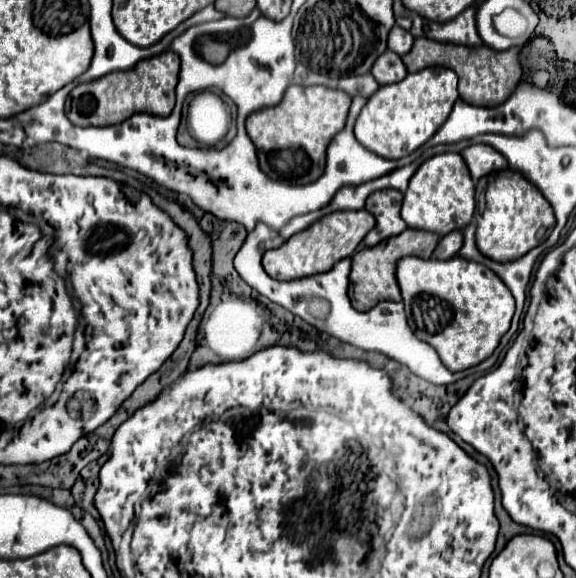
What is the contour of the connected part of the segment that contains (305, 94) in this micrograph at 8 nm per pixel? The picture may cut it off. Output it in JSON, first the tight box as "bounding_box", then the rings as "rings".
{"bounding_box":[245,84,351,184],"rings":[[[291,84],[285,90],[285,96],[277,106],[249,114],[249,118],[245,122],[247,134],[253,140],[253,144],[257,146],[261,170],[269,178],[287,182],[287,184],[309,184],[309,182],[317,180],[325,168],[325,150],[327,150],[331,138],[343,130],[349,106],[351,106],[351,96],[341,90],[329,90],[327,86],[307,86],[305,88],[305,86]]]}

